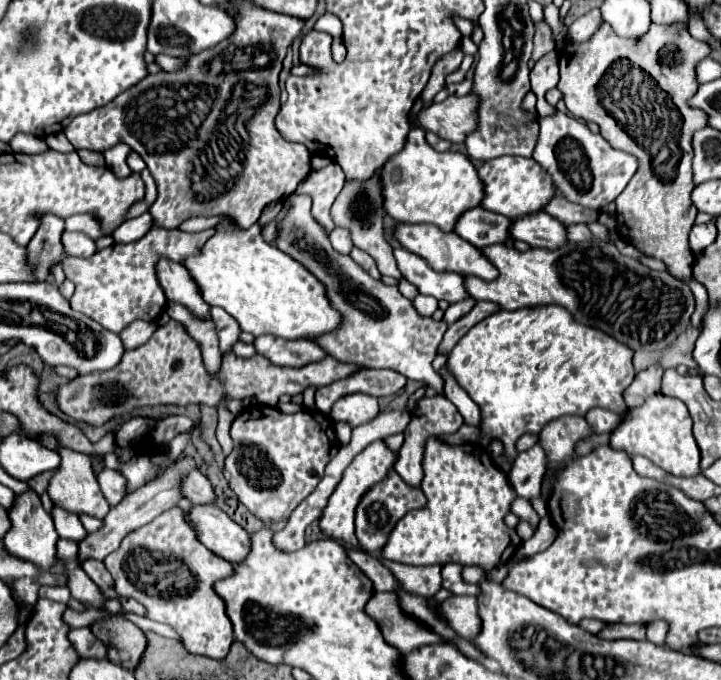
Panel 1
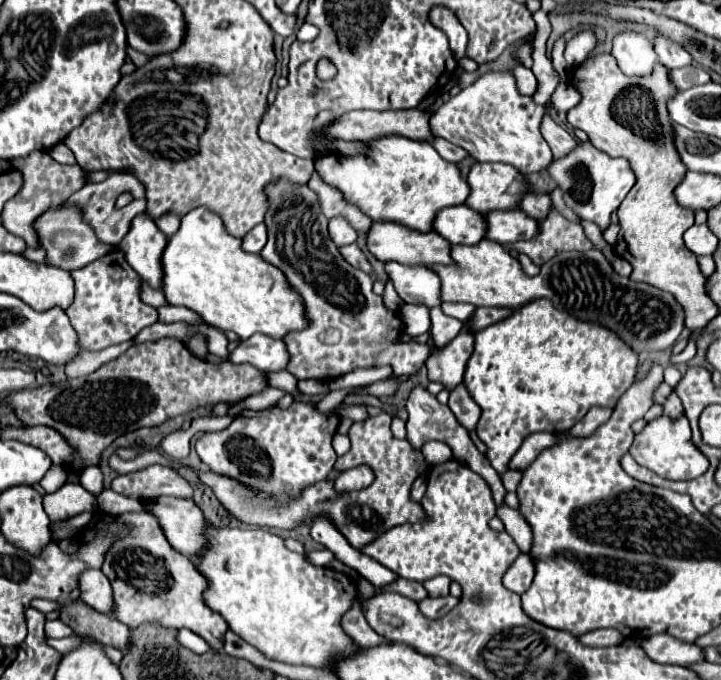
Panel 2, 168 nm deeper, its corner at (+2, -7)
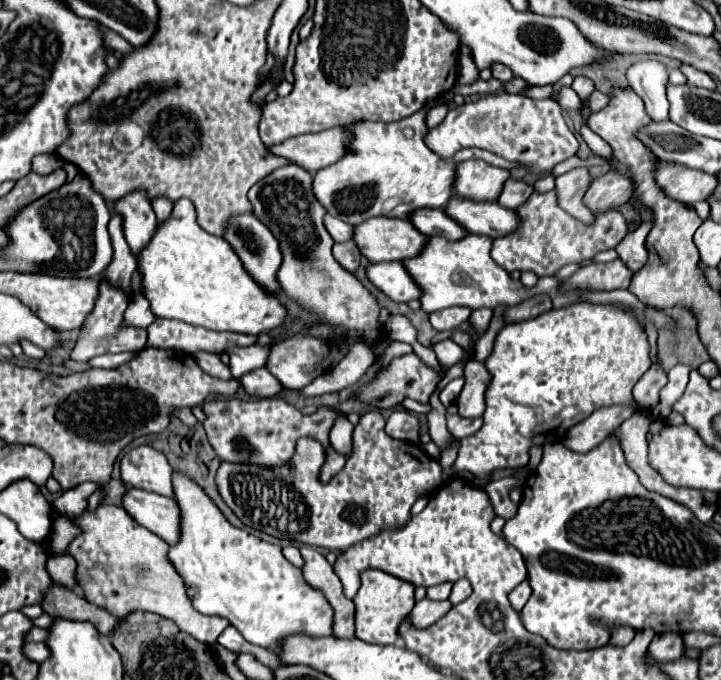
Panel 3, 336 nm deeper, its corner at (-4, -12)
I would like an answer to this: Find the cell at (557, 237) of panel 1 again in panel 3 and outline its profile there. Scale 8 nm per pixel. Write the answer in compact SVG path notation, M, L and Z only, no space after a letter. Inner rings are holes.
M454 198L444 210L450 218L464 224L468 232L490 236L492 240L508 236L520 228L518 214L500 204L470 204L470 200Z

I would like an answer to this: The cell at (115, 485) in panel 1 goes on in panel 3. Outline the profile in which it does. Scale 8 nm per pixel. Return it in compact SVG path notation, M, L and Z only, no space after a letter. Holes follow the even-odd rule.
M138 446L130 450L122 462L122 480L132 488L148 490L162 496L174 496L172 488L172 466L166 456L152 446Z

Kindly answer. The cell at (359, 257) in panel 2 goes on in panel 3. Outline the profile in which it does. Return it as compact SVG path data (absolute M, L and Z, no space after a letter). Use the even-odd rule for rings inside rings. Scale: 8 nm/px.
M354 240L344 244L334 244L334 258L350 272L356 272L360 266L360 250Z

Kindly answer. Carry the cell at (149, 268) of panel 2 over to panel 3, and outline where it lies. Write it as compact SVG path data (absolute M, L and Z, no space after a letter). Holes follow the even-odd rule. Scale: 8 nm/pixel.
M132 192L132 194L126 194L124 198L120 198L114 208L118 214L122 214L126 242L128 242L132 254L138 256L146 248L146 244L150 244L150 240L158 228L152 204L150 204L146 192Z

